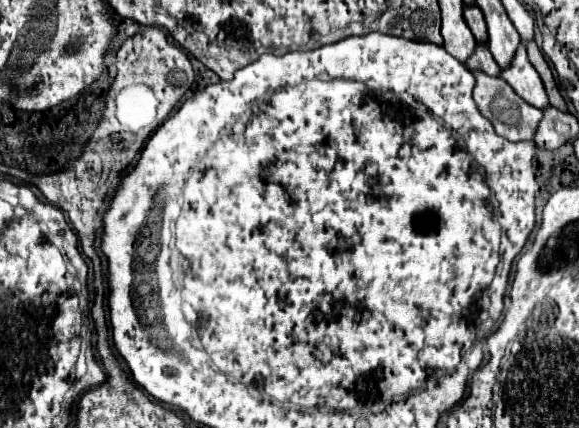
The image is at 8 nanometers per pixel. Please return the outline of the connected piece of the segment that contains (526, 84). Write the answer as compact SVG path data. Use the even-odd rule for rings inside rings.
M523 44L517 50L517 58L513 58L513 66L509 66L509 70L503 70L501 78L505 78L527 104L531 104L539 110L549 108L549 98L545 94L543 82L541 82L537 70L533 68L533 64L529 62L527 50Z

